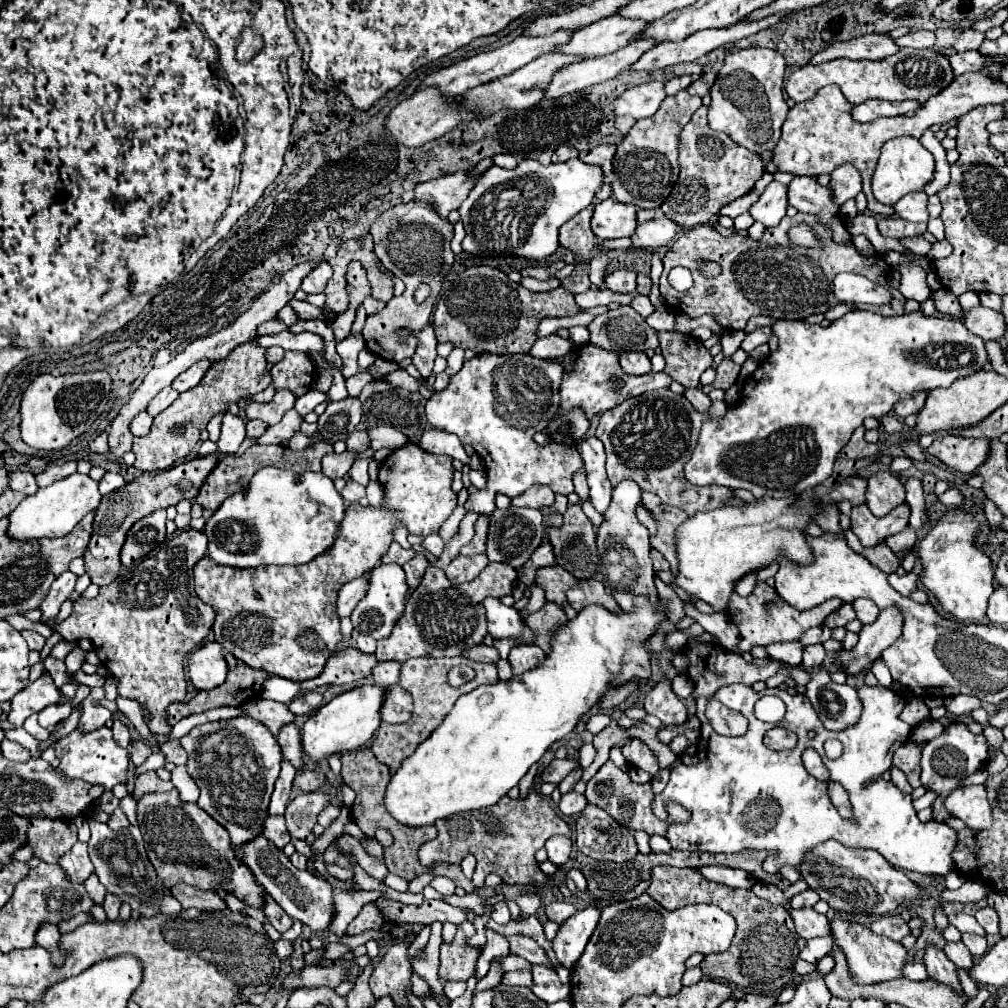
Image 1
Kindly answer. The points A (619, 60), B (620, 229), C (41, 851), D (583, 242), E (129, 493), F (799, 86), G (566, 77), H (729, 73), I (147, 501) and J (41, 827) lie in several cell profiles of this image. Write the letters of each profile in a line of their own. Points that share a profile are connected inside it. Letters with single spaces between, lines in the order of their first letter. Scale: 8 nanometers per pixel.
A G
B
C J
D
E I
F
H

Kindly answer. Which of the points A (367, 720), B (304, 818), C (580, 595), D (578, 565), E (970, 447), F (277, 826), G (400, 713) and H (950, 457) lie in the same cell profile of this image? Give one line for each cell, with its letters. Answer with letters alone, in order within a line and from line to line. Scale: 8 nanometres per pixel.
A
B
C
D
E H
F
G

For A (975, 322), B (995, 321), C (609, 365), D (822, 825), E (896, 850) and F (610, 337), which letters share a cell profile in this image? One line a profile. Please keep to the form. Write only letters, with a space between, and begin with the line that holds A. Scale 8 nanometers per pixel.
A B
C
D E
F

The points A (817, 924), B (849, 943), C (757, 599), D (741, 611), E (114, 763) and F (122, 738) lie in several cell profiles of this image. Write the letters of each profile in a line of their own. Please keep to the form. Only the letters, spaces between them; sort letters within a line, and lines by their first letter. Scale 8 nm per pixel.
A
B
C D
E
F

